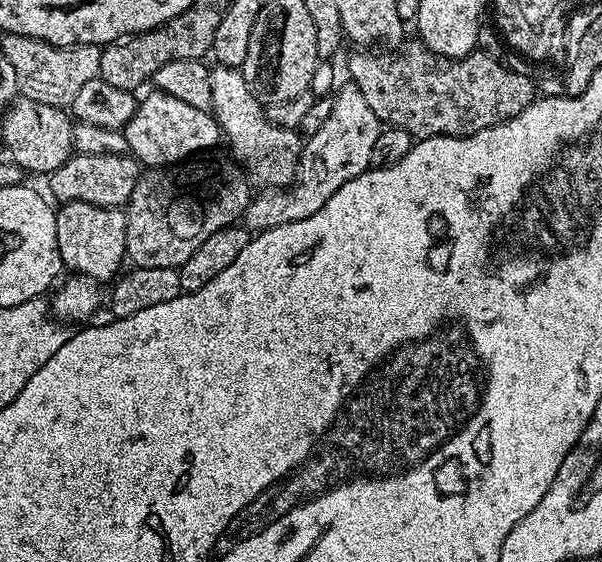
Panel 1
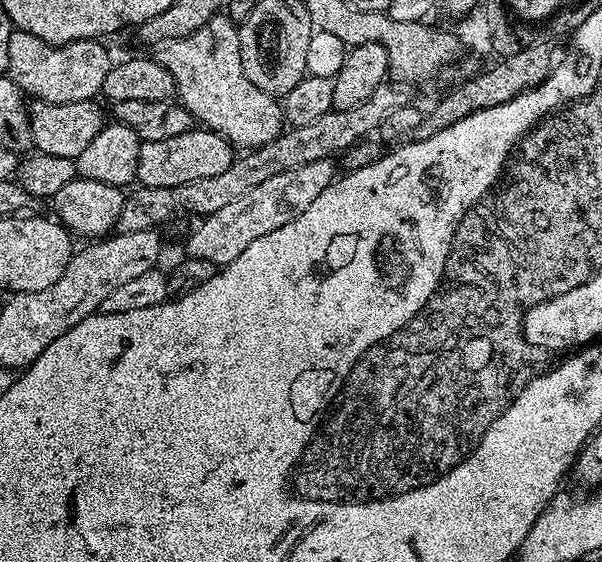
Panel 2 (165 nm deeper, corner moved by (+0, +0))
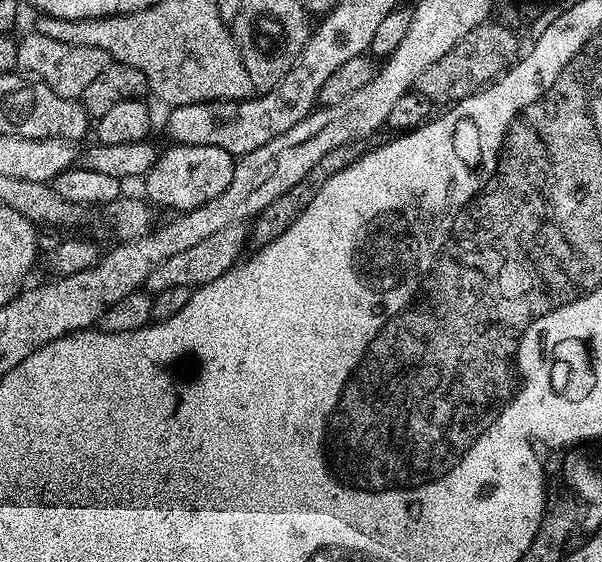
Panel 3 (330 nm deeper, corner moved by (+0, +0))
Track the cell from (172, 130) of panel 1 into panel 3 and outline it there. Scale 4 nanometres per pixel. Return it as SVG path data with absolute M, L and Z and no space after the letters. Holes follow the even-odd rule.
M172 144L165 152L163 149L157 155L154 166L142 178L145 192L143 195L157 209L173 208L171 211L176 214L189 212L210 202L210 198L218 198L218 194L222 194L226 186L230 186L235 169L234 157L218 146Z

